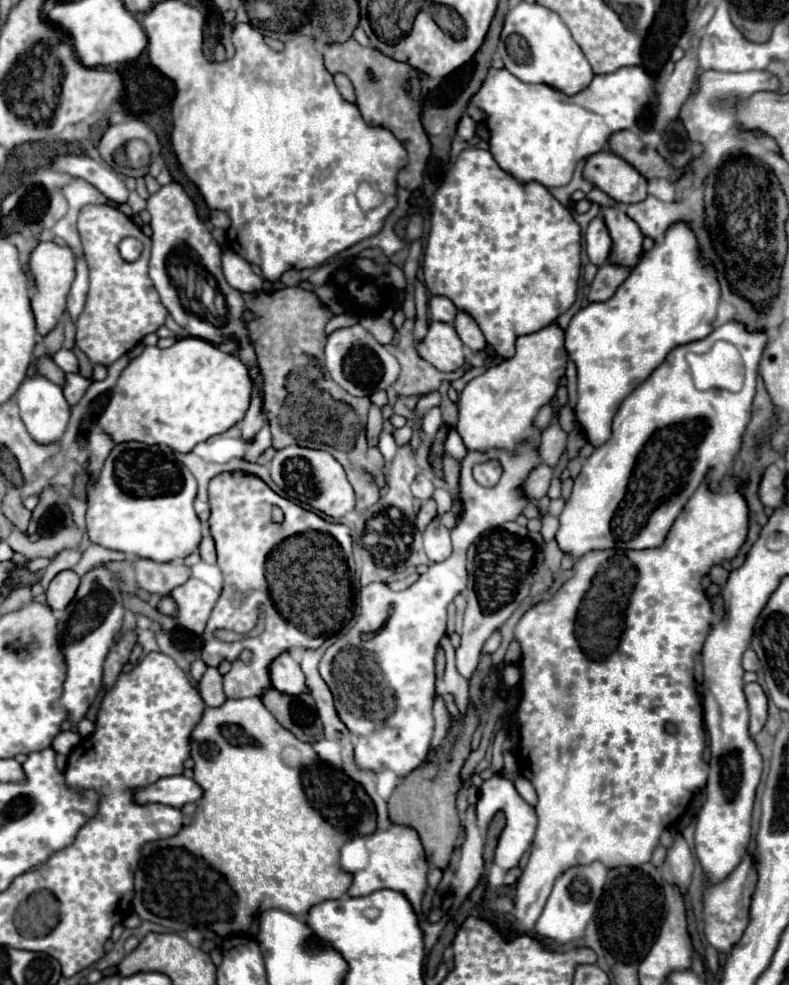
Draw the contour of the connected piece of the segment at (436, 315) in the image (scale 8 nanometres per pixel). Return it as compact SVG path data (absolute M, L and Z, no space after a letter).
M433 295L429 299L429 309L431 309L431 317L435 321L443 321L443 323L453 323L455 315L457 315L457 307L441 295Z

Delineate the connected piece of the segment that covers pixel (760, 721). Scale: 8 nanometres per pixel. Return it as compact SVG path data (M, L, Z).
M747 683L745 695L747 695L747 703L749 703L749 713L751 713L749 733L755 737L767 721L767 695L759 683Z

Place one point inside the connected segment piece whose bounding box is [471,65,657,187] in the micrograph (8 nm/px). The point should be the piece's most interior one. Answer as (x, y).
(537, 134)

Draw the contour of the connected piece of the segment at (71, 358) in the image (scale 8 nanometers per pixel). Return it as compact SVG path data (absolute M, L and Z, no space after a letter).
M59 349L59 351L53 355L53 361L55 361L65 373L79 373L77 357L75 357L73 351L69 351L69 349Z

